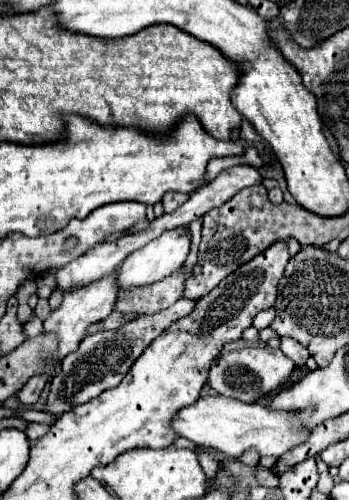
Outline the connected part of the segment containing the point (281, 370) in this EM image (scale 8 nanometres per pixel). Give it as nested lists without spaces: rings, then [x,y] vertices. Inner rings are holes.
[[[263,345],[243,347],[229,353],[221,353],[217,357],[215,365],[211,365],[211,371],[209,371],[209,385],[219,395],[235,397],[243,403],[253,403],[255,399],[267,395],[269,391],[279,389],[285,383],[285,379],[291,375],[293,367],[295,367],[293,361],[285,357],[281,349],[271,349]]]

